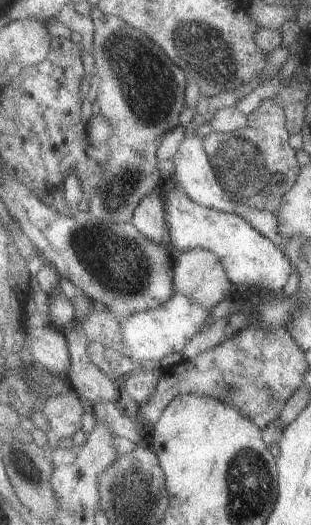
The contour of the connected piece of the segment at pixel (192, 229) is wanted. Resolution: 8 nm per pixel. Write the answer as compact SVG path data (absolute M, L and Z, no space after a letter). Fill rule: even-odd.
M171 182L163 186L166 197L167 243L181 253L202 247L222 259L230 281L236 289L281 292L294 273L294 264L286 257L273 239L262 235L244 217L211 207L198 205L185 191Z

